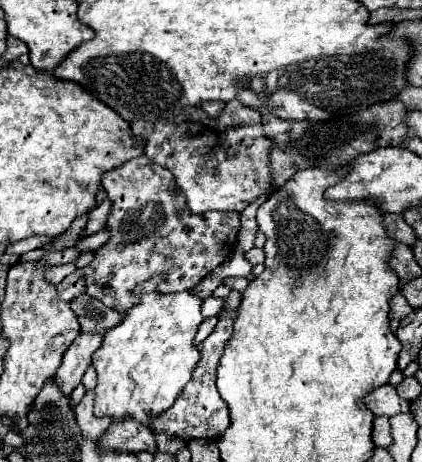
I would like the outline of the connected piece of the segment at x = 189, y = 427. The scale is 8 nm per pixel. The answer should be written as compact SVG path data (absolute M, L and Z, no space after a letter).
M223 311L219 313L219 323L213 329L213 333L197 347L201 351L201 361L193 371L193 379L185 385L185 389L179 393L179 397L175 399L175 403L171 405L171 409L167 409L163 415L159 415L151 429L155 433L167 433L173 437L181 437L183 441L189 439L217 439L223 435L223 431L229 427L229 411L225 407L225 401L221 399L221 395L217 393L215 387L215 369L217 363L221 359L221 353L225 349L225 343L231 339L233 335L233 323L235 323L237 311Z

